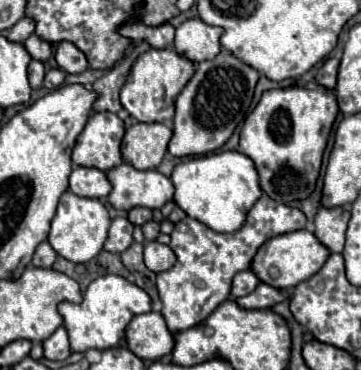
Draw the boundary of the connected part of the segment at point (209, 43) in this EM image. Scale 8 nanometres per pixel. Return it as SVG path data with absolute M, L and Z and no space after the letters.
M188 19L176 29L174 49L178 55L200 63L206 59L214 59L220 53L220 37L222 29L208 25L202 19Z

